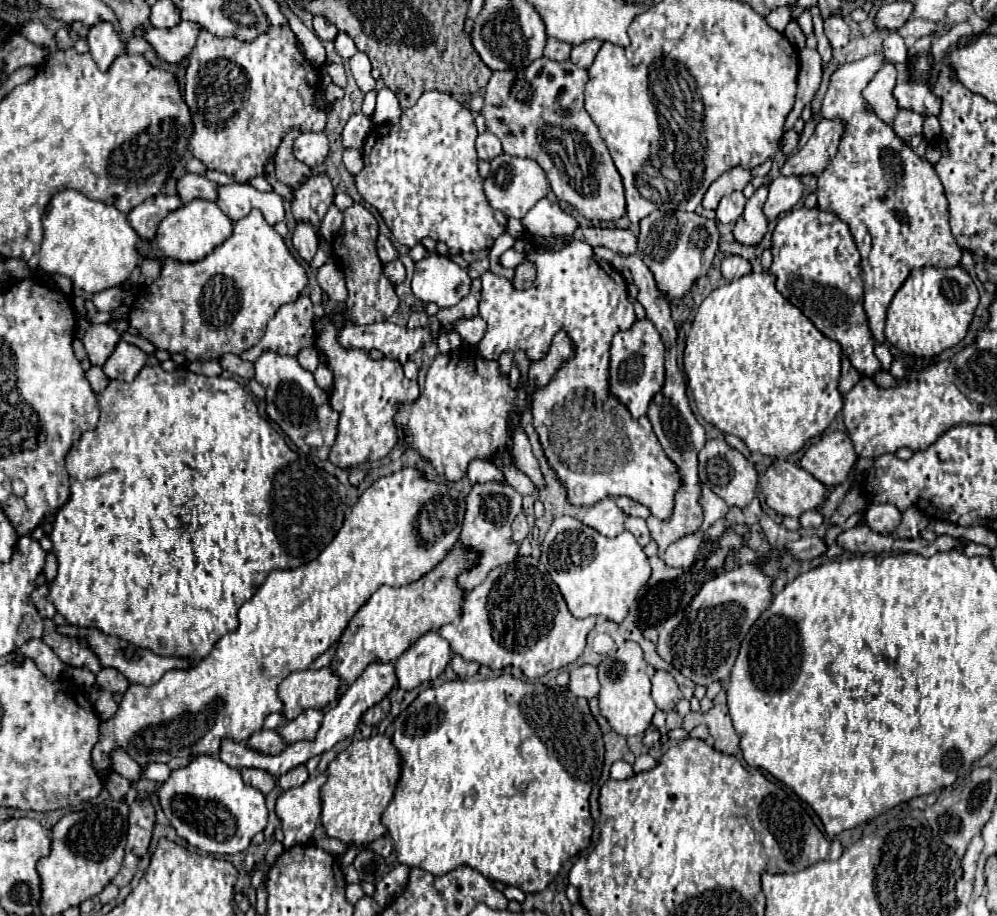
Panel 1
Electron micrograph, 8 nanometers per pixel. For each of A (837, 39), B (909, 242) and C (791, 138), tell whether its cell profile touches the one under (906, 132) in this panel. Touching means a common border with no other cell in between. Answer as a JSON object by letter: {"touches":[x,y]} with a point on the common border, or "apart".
{"A":"apart","B":{"touches":[898,136]},"C":"apart"}

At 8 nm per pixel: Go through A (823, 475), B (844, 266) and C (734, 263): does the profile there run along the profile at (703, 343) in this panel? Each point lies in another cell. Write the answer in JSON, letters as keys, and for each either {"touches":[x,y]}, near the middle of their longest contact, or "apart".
{"A":{"touches":[820,435]},"B":{"touches":[802,313]},"C":{"touches":[739,278]}}

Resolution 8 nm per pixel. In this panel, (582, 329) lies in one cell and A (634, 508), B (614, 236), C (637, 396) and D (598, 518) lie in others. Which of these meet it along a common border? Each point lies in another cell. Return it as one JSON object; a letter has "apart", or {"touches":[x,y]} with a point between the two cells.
{"A":{"touches":[635,500]},"B":{"touches":[584,241]},"C":{"touches":[608,376]},"D":{"touches":[599,500]}}

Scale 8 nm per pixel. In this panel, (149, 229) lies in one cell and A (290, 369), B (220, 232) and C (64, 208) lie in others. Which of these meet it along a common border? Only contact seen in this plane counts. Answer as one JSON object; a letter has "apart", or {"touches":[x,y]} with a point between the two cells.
{"A":"apart","B":{"touches":[164,218]},"C":{"touches":[132,227]}}

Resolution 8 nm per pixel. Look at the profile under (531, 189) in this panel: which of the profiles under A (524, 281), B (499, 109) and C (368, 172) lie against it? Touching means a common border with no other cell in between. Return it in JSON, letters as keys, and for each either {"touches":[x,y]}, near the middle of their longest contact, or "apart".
{"A":"apart","B":{"touches":[534,160]},"C":{"touches":[490,203]}}

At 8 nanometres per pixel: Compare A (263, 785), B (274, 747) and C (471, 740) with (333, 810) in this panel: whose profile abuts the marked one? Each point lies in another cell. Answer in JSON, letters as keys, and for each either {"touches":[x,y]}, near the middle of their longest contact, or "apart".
{"A":"apart","B":"apart","C":{"touches":[396,783]}}

